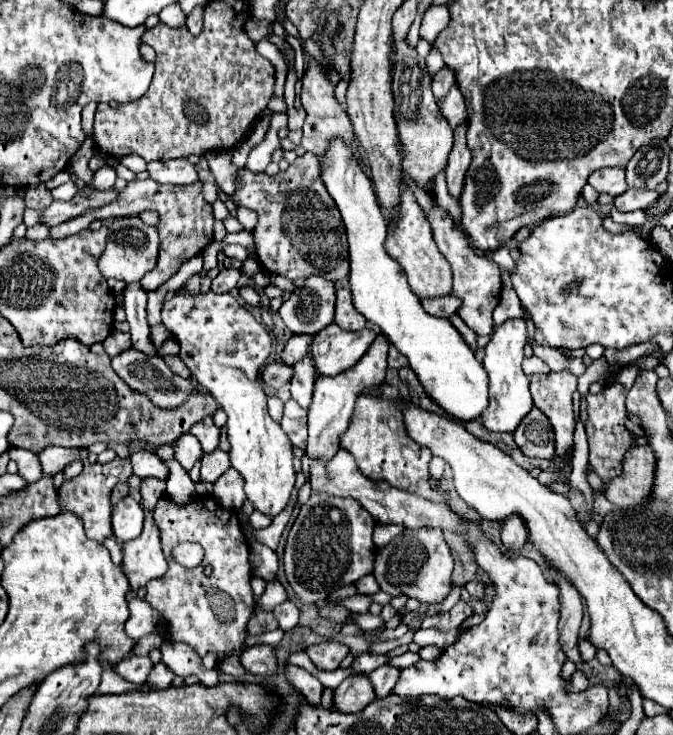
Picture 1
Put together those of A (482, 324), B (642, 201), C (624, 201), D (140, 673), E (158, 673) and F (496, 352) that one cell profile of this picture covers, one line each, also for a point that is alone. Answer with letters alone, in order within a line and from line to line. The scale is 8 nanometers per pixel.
A
B C
D
E
F

